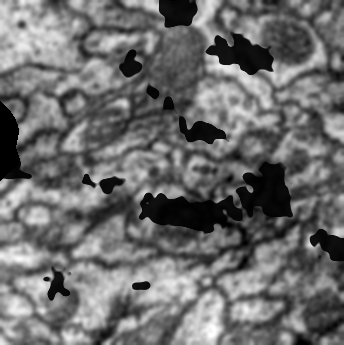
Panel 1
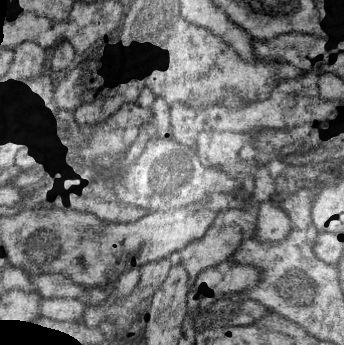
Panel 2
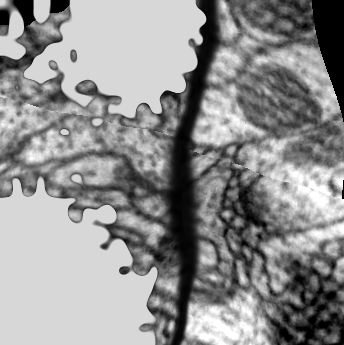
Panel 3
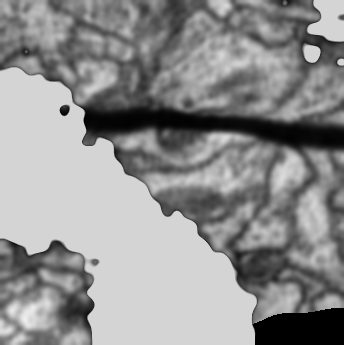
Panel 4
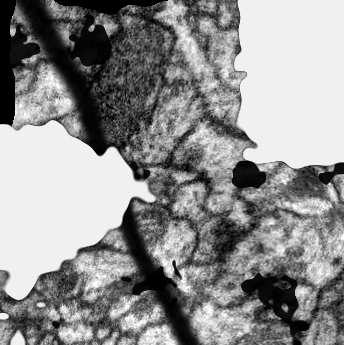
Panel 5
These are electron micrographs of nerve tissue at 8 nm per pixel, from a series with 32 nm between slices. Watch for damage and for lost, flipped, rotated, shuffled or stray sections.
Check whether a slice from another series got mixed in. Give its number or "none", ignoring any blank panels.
3

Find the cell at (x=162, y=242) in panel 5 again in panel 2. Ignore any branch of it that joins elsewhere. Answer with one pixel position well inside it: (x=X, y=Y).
(x=169, y=174)

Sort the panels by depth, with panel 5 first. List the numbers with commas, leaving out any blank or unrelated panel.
5, 1, 2, 4

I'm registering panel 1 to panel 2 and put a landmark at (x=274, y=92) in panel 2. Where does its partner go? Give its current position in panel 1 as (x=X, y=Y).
(x=287, y=135)

